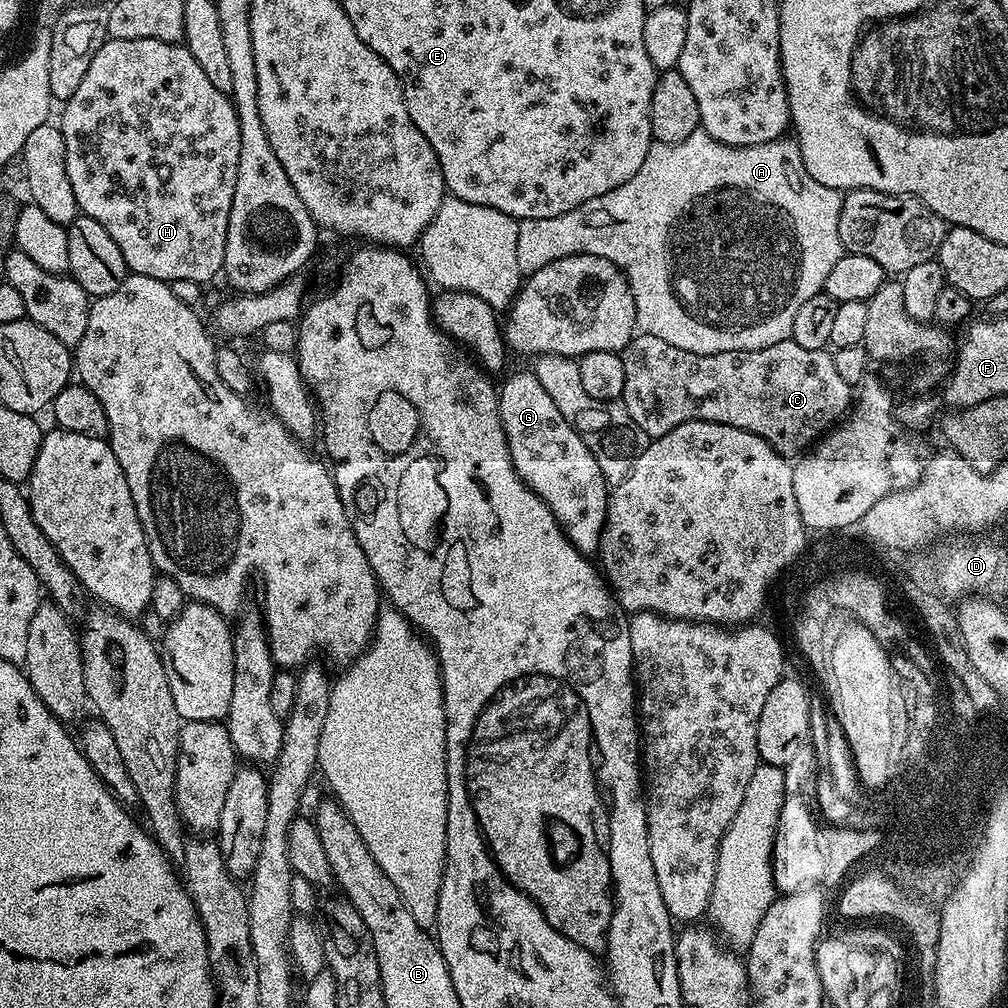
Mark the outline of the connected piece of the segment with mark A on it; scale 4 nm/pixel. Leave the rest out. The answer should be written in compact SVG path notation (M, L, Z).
M697 130L694 134L690 134L690 138L686 138L683 142L677 144L658 144L653 142L650 150L646 154L646 162L642 162L642 166L638 166L638 174L634 174L634 178L630 178L630 182L622 182L622 186L618 186L614 190L610 190L610 194L602 194L598 198L590 198L590 202L582 202L582 206L578 206L574 210L566 210L566 214L558 214L558 218L538 218L537 220L521 220L518 226L518 270L521 274L531 274L542 270L542 266L546 266L550 262L554 262L558 258L566 258L567 256L577 256L585 252L586 254L594 254L598 258L606 258L610 262L614 262L614 266L618 266L628 280L628 285L632 291L634 298L634 306L636 307L636 326L641 333L653 336L654 338L662 338L662 342L670 342L670 346L678 346L678 350L690 350L694 354L718 354L719 352L749 352L750 350L758 350L766 347L766 336L780 336L787 340L791 337L792 327L794 326L794 314L798 314L798 309L805 304L809 298L821 295L824 291L824 283L826 282L826 274L830 274L830 270L834 266L834 262L838 262L838 258L845 255L846 249L842 238L838 234L838 222L840 221L840 211L844 205L844 196L841 189L831 188L830 186L822 186L822 182L818 182L814 178L810 178L810 174L806 170L806 166L802 162L802 154L800 153L799 144L788 138L771 140L770 142L762 142L758 146L742 146L741 148L731 148L722 142L718 142L714 138L710 138L710 134L703 130Z

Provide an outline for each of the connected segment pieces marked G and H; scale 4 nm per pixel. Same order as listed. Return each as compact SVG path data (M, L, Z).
M535 371L516 372L498 388L500 417L516 473L529 490L538 496L554 514L564 537L579 552L592 554L599 549L604 519L608 513L610 485L604 481L594 454L586 442L562 418L550 394L538 382Z
M154 38L105 40L94 54L90 70L86 70L86 78L82 78L78 90L74 90L63 108L64 113L58 119L58 127L66 142L66 174L70 174L70 186L74 186L74 198L80 212L94 218L94 222L100 223L106 229L106 234L114 238L118 250L122 250L122 258L126 258L129 273L169 282L178 278L190 278L190 282L198 282L202 286L207 285L207 280L219 277L224 266L226 230L230 222L230 206L234 202L234 182L238 178L238 118L229 93L214 86L214 82L206 78L202 66L194 62L183 43L158 42Z

